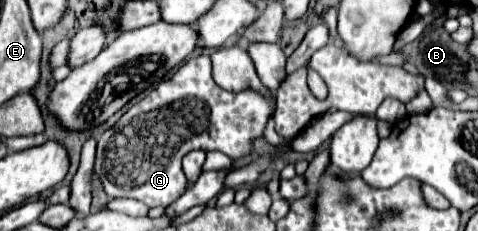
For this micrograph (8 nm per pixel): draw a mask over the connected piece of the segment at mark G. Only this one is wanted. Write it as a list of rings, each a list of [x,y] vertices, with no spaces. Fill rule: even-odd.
[[[198,54],[186,60],[168,80],[162,80],[150,94],[132,104],[122,118],[108,128],[98,140],[96,174],[102,180],[104,192],[112,198],[134,198],[146,206],[168,206],[178,200],[188,188],[188,180],[182,174],[182,158],[192,150],[218,150],[232,160],[240,160],[252,154],[254,140],[264,136],[266,124],[274,112],[276,94],[262,94],[258,90],[228,92],[212,80],[212,66],[208,54]]]

